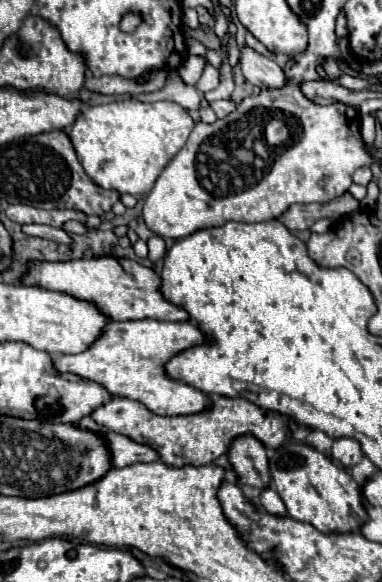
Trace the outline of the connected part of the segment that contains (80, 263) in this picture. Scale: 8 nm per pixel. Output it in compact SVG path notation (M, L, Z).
M87 258L87 260L67 260L67 262L45 262L35 260L27 264L27 274L21 280L25 286L41 286L53 292L69 294L77 300L85 300L95 304L109 320L173 320L173 322L187 322L189 314L167 302L161 294L161 278L151 270L135 260L127 258Z

